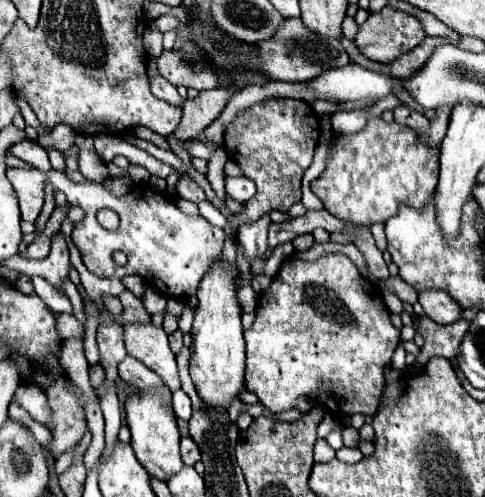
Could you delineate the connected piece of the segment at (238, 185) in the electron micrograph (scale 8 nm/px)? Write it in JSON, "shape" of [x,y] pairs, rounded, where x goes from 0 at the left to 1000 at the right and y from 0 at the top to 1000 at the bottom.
{"shape":[[[466,356],[466,388],[491,408],[507,408],[515,396],[524,396],[528,376],[511,356]]]}

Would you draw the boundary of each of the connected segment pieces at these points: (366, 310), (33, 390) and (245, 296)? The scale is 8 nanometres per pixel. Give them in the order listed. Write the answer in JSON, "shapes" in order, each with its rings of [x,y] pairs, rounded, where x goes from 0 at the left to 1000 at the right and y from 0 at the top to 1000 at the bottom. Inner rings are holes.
{"shapes":[[[[672,509],[647,529],[590,521],[557,577],[532,602],[528,646],[503,666],[507,686],[507,783],[561,831],[606,819],[614,799],[652,803],[672,827],[709,835],[771,835],[792,783],[792,738],[825,686],[825,666],[808,654],[784,581],[751,561],[734,533],[705,509]]],[[[41,775],[29,791],[29,807],[41,819],[49,819],[87,855],[95,855],[103,847],[103,823],[95,811],[95,795],[74,775]]],[[[507,573],[507,577],[495,577],[491,581],[491,610],[499,618],[499,630],[515,630],[528,622],[528,586]]]]}

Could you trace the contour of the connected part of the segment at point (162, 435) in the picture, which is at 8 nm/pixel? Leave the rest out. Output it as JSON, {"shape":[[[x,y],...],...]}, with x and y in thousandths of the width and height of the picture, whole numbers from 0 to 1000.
{"shape":[[[289,787],[260,807],[260,851],[272,871],[268,895],[280,911],[280,924],[305,948],[305,956],[330,968],[346,968],[359,952],[367,952],[379,940],[371,924],[371,867],[351,811],[338,811],[338,803],[326,803],[326,795],[318,791]]]}

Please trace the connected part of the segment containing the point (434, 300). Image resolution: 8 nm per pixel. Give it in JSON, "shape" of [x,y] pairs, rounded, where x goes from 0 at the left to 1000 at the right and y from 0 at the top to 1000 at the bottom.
{"shape":[[[874,586],[866,590],[866,614],[874,618],[878,634],[907,650],[907,654],[924,654],[924,650],[940,650],[953,634],[953,618],[928,598],[920,594],[920,586]]]}

